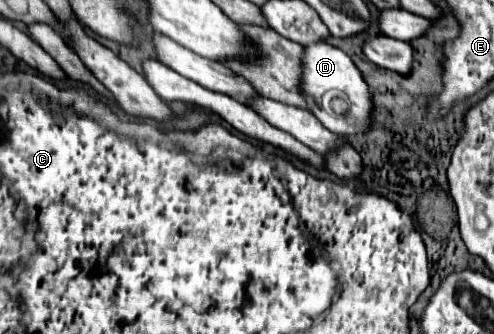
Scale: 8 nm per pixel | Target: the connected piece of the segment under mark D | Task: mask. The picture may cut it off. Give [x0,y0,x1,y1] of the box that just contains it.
[299,41,371,135]

